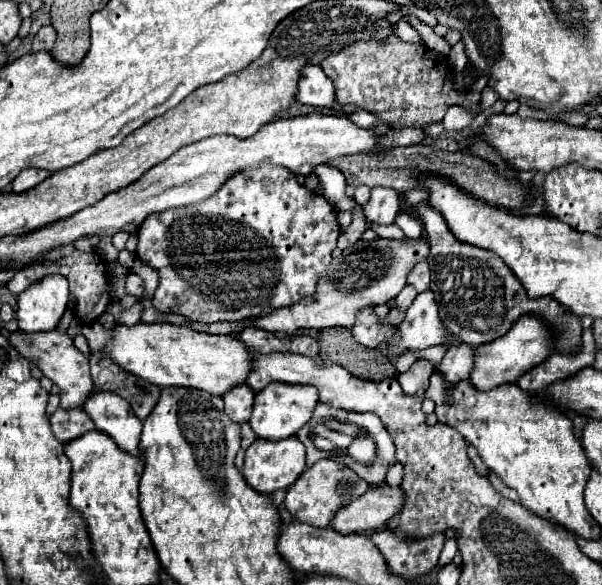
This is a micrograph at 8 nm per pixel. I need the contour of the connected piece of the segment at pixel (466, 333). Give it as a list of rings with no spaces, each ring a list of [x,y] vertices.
[[[418,203],[412,207],[412,213],[416,213],[424,223],[424,231],[430,241],[430,257],[428,257],[432,271],[430,289],[436,295],[440,317],[450,333],[460,335],[464,343],[478,347],[508,333],[518,317],[528,313],[538,313],[558,331],[558,335],[560,331],[572,331],[572,349],[580,347],[580,333],[582,333],[580,317],[566,311],[550,297],[530,299],[522,283],[514,279],[514,273],[510,271],[510,267],[506,267],[506,263],[502,263],[502,259],[498,259],[498,255],[458,241],[450,233],[444,217],[436,209],[428,207],[426,203]]]

